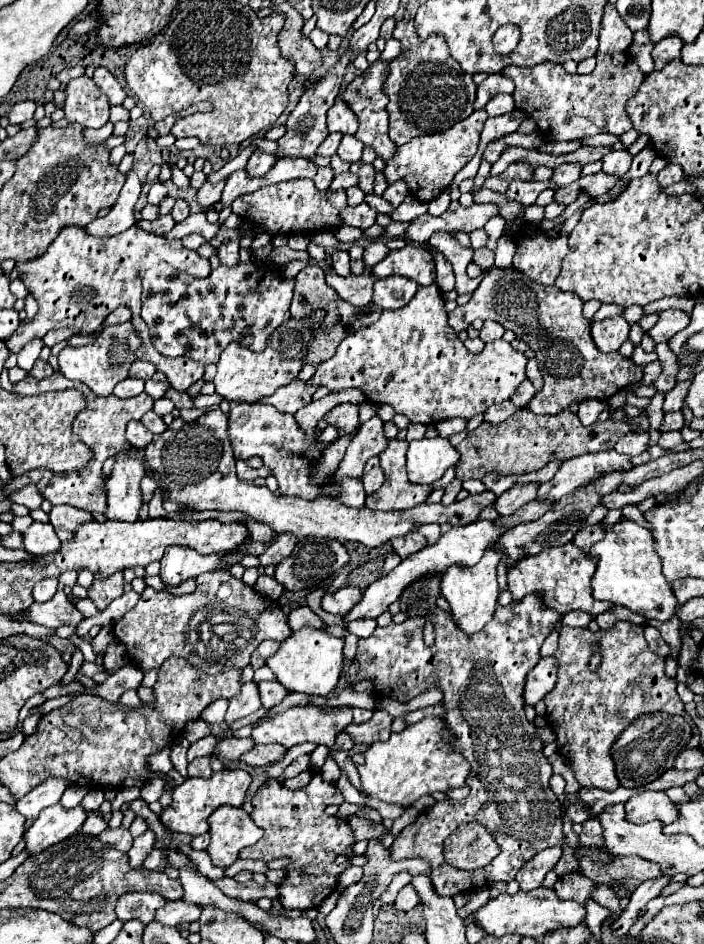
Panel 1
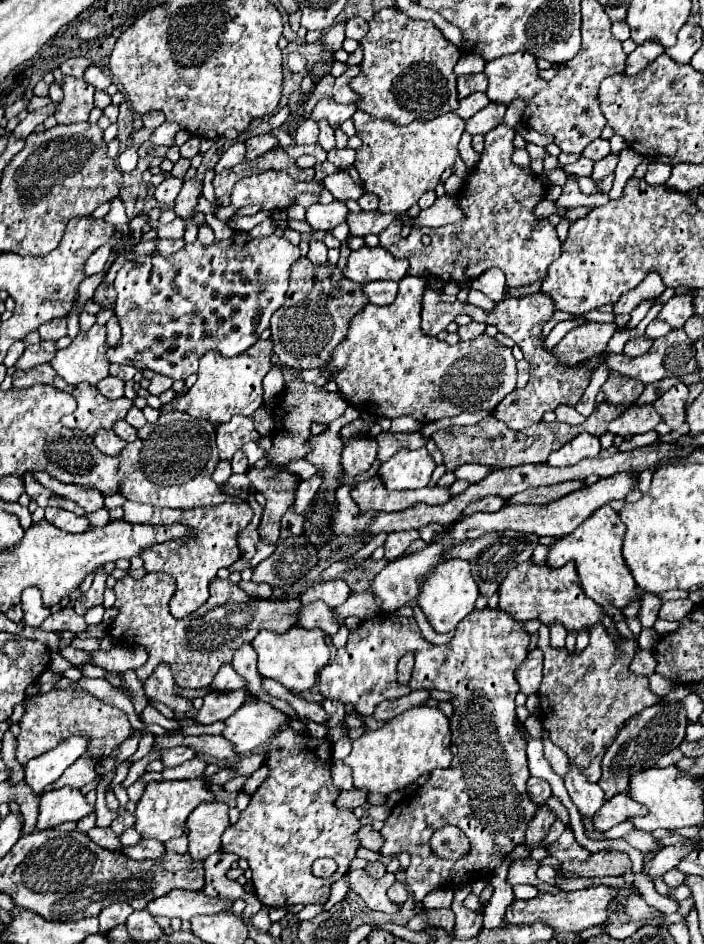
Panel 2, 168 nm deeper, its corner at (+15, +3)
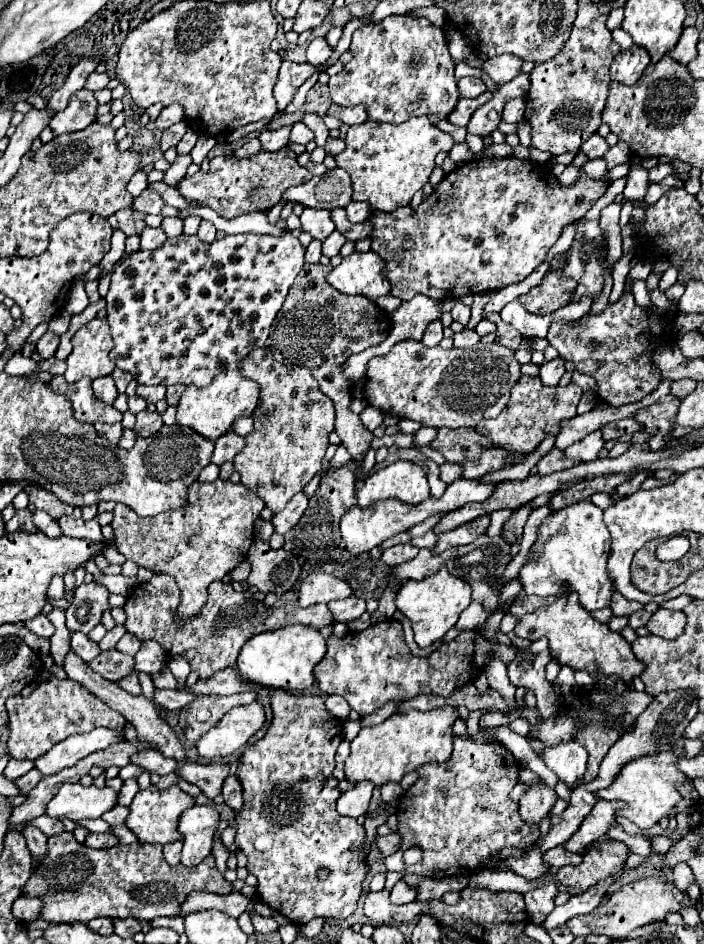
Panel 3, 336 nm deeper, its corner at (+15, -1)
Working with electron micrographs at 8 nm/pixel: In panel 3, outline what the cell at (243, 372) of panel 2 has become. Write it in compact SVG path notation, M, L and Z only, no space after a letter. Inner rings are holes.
M240 368L224 370L218 376L214 376L212 384L198 388L194 384L186 386L176 412L176 422L182 426L190 426L192 430L200 432L204 438L216 440L218 436L226 434L232 426L232 422L240 416L252 416L256 402L260 396L260 386L254 380L248 380L242 376Z

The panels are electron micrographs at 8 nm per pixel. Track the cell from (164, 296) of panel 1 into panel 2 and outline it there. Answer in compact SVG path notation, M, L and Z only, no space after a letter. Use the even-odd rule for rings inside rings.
M236 232L226 240L214 240L210 246L200 244L198 240L192 244L186 244L180 252L170 254L170 256L160 256L160 254L148 254L148 256L138 256L130 262L126 262L114 280L114 288L116 288L116 318L118 324L122 328L122 338L118 340L118 344L114 348L108 348L108 360L110 362L118 362L118 364L132 364L138 370L148 368L152 372L160 372L172 380L184 380L190 374L198 372L198 360L208 352L208 350L216 350L220 352L220 356L230 358L230 356L238 356L240 352L248 350L256 340L260 340L260 334L270 326L270 318L272 314L284 304L284 296L288 290L288 276L290 276L290 268L292 264L300 258L300 248L290 244L286 238L278 238L276 234L272 236L264 236L264 238L252 238L250 234L244 232Z

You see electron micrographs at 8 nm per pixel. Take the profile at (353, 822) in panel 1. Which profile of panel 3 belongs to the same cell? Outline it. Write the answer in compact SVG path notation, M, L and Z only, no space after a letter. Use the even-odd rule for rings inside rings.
M392 832L388 836L378 836L376 838L376 846L382 852L382 856L390 856L392 852L396 852L400 848L400 842L402 842L400 834L396 834L396 832Z

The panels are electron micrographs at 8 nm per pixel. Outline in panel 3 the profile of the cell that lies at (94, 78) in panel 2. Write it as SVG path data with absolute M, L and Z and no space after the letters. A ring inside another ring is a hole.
M92 72L92 74L88 76L86 88L88 88L88 90L92 90L92 92L96 92L96 90L106 88L106 86L108 86L108 82L110 82L108 74L98 74L98 72Z

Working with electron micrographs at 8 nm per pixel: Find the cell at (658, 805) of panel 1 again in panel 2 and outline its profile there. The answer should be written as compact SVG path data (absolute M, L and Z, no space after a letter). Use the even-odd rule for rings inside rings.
M620 794L620 796L614 796L612 800L606 800L600 808L600 812L596 812L596 816L592 818L594 822L594 828L596 830L610 830L612 826L632 818L632 816L644 816L648 810L642 806L642 804L636 804L630 796L626 794Z

